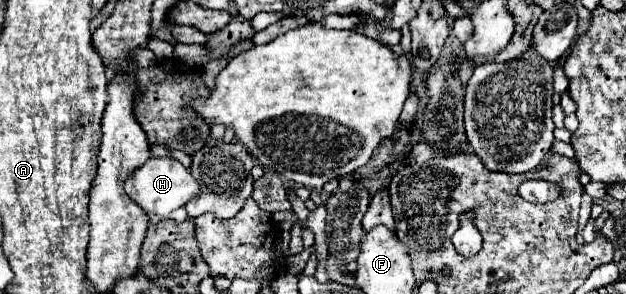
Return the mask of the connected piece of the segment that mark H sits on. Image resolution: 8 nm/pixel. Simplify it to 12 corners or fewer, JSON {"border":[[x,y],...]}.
{"border":[[149,159],[125,181],[147,215],[163,221],[199,195],[177,159]]}

